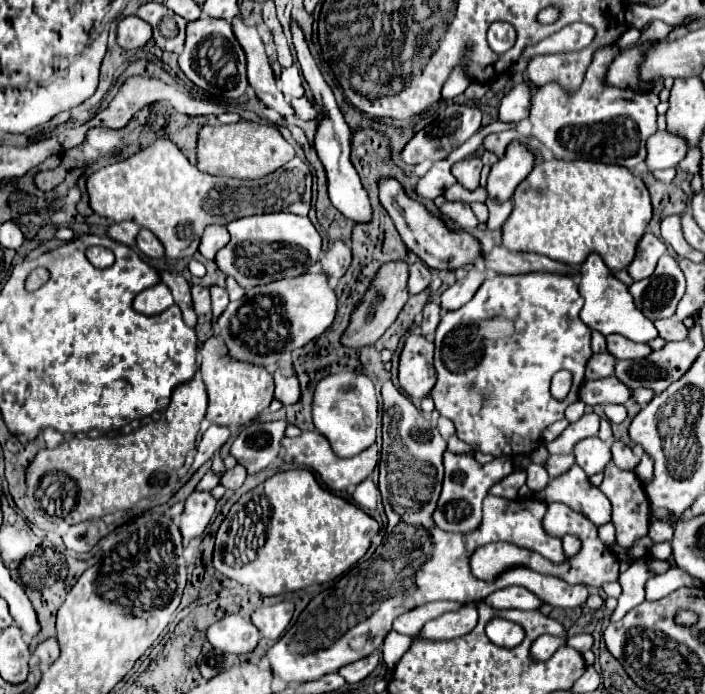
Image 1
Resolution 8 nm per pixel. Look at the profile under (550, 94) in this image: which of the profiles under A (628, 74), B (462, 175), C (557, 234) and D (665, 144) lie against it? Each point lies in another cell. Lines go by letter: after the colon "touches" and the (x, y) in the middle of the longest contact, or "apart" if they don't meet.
A: touches (613, 86)
B: apart
C: touches (592, 161)
D: touches (646, 147)

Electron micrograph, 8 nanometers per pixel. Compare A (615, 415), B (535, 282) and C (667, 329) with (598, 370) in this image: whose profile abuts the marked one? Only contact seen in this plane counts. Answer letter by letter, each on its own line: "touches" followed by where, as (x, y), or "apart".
A: apart
B: touches (585, 366)
C: apart

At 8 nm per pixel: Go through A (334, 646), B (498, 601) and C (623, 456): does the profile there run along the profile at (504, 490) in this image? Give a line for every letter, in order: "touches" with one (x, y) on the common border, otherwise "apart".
A: touches (502, 497)
B: apart
C: apart

